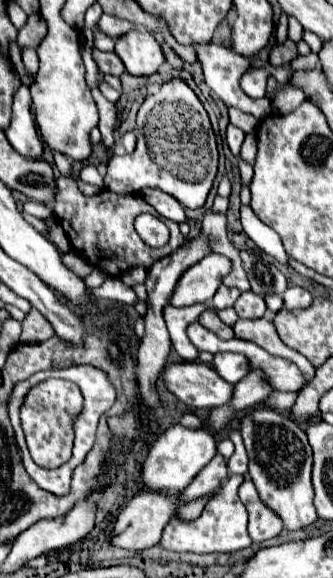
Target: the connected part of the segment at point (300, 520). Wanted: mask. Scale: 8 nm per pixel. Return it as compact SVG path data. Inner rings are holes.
M267 406L249 408L239 418L239 430L249 454L249 476L257 486L261 500L273 508L287 530L299 530L317 520L311 484L311 446L305 432L287 414Z

